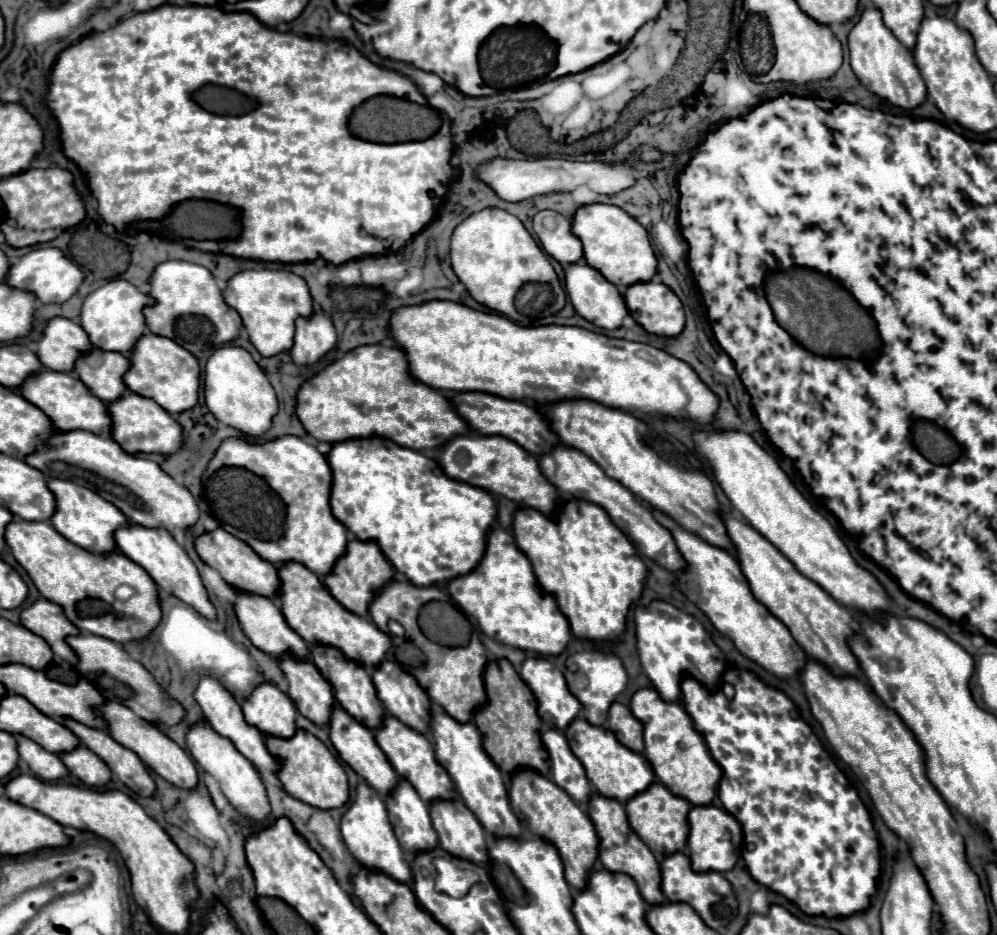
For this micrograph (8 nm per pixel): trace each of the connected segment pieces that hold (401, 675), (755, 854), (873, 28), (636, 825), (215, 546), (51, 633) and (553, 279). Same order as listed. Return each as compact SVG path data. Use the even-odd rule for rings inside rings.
M384 661L372 681L388 715L422 735L430 731L430 699L410 673L394 661Z
M738 671L738 679L734 683L734 689L736 689L736 697L732 701L728 701L722 691L708 693L708 689L704 689L696 679L688 677L682 683L682 697L684 697L686 711L688 711L688 715L694 721L696 731L704 737L704 741L706 741L712 757L722 767L722 781L720 781L720 787L718 787L718 797L720 797L724 809L728 813L732 813L740 821L740 825L742 825L742 831L744 831L742 859L746 861L746 867L748 867L750 875L760 885L766 885L768 889L772 889L772 891L784 895L786 899L790 899L792 903L796 903L808 915L848 917L848 915L866 911L870 907L870 897L876 893L876 879L880 877L880 841L878 841L878 835L876 835L876 831L872 827L872 819L870 819L868 809L864 807L864 803L858 797L858 793L850 787L850 783L844 777L844 773L836 767L836 763L832 761L832 757L824 751L824 747L820 745L820 741L814 735L814 731L810 729L810 725L806 721L802 721L802 719L794 719L794 717L788 715L788 711L790 711L790 699L784 693L777 689L766 687L750 671Z
M866 9L862 13L860 21L848 35L848 49L850 49L850 65L856 77L872 93L902 109L916 109L924 103L926 99L924 79L916 69L914 57L882 23L882 13L878 9Z
M658 781L652 783L644 793L638 793L636 797L632 797L624 807L628 813L630 827L640 835L640 839L650 847L652 853L660 853L660 855L656 855L658 859L664 859L686 847L688 811L692 805L688 801L684 801L682 797L668 793L668 789L662 783L658 783Z
M216 529L212 533L204 533L202 537L196 539L196 551L202 557L202 561L208 563L212 569L216 569L224 577L224 581L228 581L234 589L252 593L252 595L262 595L268 599L278 597L280 593L278 567L264 561L260 555L256 555L254 549L248 549L244 541L240 541L238 537L232 537L228 531Z
M40 599L22 611L20 621L26 629L40 635L56 655L60 655L62 659L66 659L70 663L78 661L76 653L66 643L66 637L78 635L80 629L68 621L68 617L64 615L60 605L56 605L48 599Z
M484 209L462 221L452 233L450 259L454 273L480 305L508 317L518 325L530 325L530 319L524 319L524 315L520 315L514 307L514 297L518 289L528 281L538 281L538 285L534 285L534 289L538 287L538 291L530 295L532 299L528 303L518 305L520 311L526 311L528 317L544 317L548 313L560 311L558 293L554 293L550 285L540 285L540 283L552 283L554 287L560 285L554 267L550 265L548 257L538 247L538 243L532 239L532 235L526 231L522 221L510 215L508 211Z

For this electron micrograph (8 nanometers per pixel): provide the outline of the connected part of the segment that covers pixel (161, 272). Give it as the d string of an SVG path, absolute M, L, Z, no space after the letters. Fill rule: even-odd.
M166 261L156 267L150 285L150 295L156 299L156 305L144 309L148 329L182 343L182 347L192 351L202 363L212 351L240 337L242 319L226 305L214 275L206 267L188 261Z

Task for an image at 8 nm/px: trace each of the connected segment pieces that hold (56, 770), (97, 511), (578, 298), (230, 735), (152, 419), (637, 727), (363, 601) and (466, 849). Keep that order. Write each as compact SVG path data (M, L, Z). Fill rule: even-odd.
M18 735L16 741L18 741L20 759L24 759L30 765L30 769L36 777L40 777L44 781L58 781L68 775L68 769L62 763L60 755L46 751L36 741L32 741L24 735Z
M50 479L48 481L50 491L56 495L56 513L50 519L50 523L54 525L54 529L64 535L68 541L72 541L74 545L96 553L96 555L104 555L104 553L112 553L116 549L116 541L114 541L114 531L120 527L128 527L130 521L128 517L110 501L102 499L98 493L80 487L72 481L62 481L62 479Z
M578 261L578 263L566 267L566 291L568 291L568 297L570 297L576 313L582 315L586 321L594 323L596 327L618 329L622 325L622 319L628 315L628 307L624 303L622 293L616 289L616 285L606 281L604 275L596 269L592 269L586 261Z
M202 677L200 683L198 683L198 687L196 687L196 691L194 691L194 697L196 697L198 705L202 707L202 711L204 711L204 715L206 715L206 721L210 723L210 727L212 727L218 735L230 739L230 741L234 743L234 747L236 747L248 761L252 761L252 765L254 765L256 769L264 769L264 771L270 771L270 773L278 773L278 771L280 771L280 763L278 763L278 761L274 759L274 755L270 755L270 751L266 749L264 735L262 735L256 727L252 727L252 725L246 723L246 719L244 719L244 715L242 715L242 709L240 709L240 705L236 703L236 699L234 699L216 679L212 679L212 677Z
M126 393L118 401L110 403L110 417L112 417L112 437L128 453L172 455L184 443L182 425L168 411L164 411L156 401L142 397L138 393Z
M614 703L608 711L608 729L612 729L612 733L616 733L618 741L622 745L626 745L632 751L642 753L644 751L644 739L642 739L642 723L632 715L632 711L622 705L622 703Z
M350 541L348 551L344 557L340 557L332 569L330 575L326 575L324 585L328 585L328 591L340 601L348 611L366 617L368 615L368 605L378 595L384 585L394 577L394 567L392 563L384 557L380 547L374 541Z
M460 799L434 801L430 805L430 815L440 837L440 847L446 853L476 865L488 861L484 829Z

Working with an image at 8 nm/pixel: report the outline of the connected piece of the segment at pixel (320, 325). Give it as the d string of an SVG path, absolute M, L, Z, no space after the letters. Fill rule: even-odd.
M314 313L310 319L300 317L296 321L294 347L290 351L292 361L298 367L314 365L336 345L336 331L328 317Z

